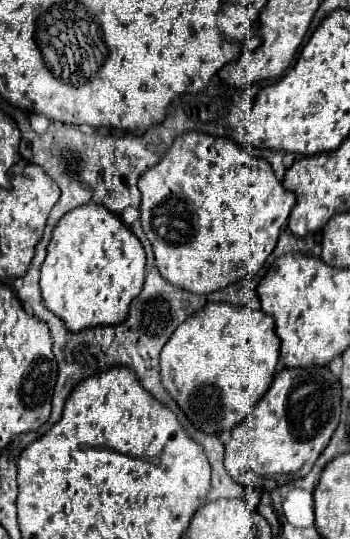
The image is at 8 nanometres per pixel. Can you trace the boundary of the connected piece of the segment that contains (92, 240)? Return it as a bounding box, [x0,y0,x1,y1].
[40,204,146,332]

